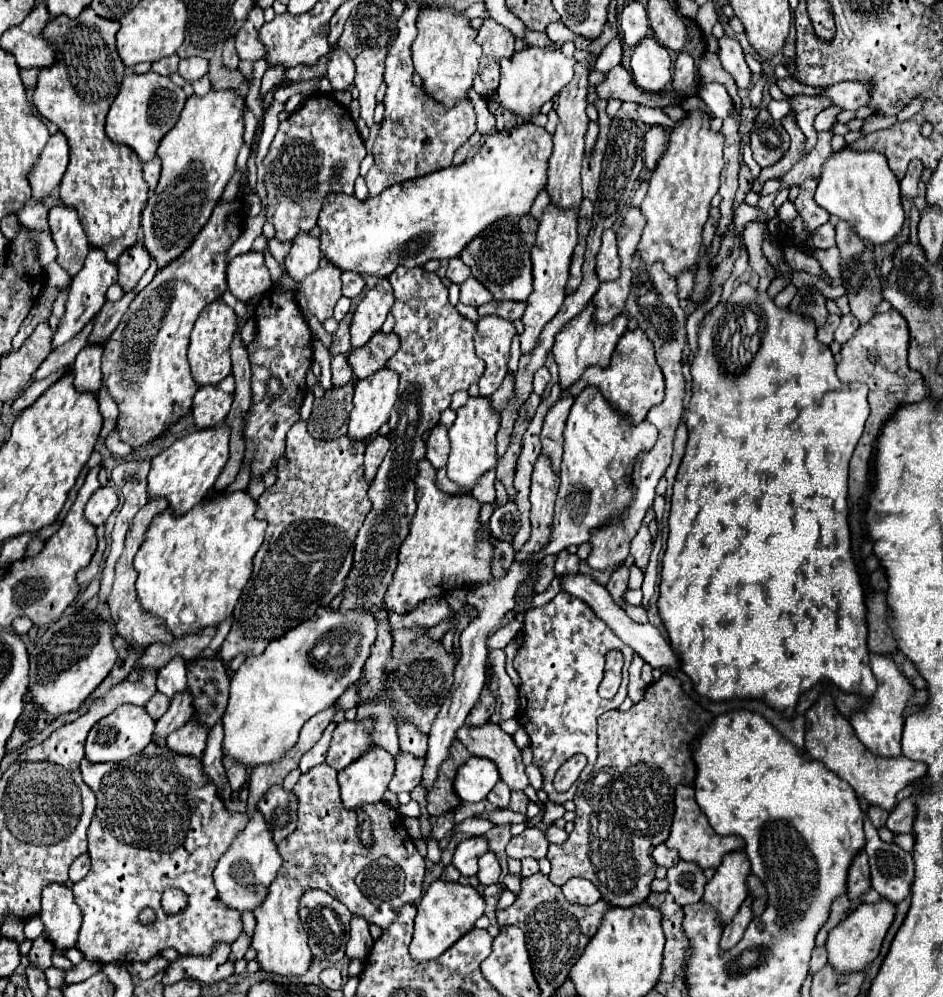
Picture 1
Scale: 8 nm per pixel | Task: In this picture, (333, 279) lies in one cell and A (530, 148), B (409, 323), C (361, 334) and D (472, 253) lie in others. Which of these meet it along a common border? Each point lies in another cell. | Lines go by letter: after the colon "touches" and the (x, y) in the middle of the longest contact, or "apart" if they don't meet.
A: touches (332, 263)
B: apart
C: apart
D: apart

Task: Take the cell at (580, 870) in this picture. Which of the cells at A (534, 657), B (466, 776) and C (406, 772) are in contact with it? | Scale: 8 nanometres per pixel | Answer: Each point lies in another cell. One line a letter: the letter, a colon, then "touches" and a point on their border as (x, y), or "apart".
A: touches (597, 752)
B: apart
C: apart

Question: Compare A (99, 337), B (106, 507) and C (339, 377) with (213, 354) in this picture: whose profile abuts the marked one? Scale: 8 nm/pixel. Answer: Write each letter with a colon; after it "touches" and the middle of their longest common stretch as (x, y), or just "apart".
A: apart
B: apart
C: apart

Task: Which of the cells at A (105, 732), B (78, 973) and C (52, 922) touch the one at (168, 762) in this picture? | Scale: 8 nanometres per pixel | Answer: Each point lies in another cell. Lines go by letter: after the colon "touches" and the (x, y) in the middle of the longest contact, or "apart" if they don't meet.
A: touches (118, 761)
B: touches (91, 962)
C: touches (81, 915)

